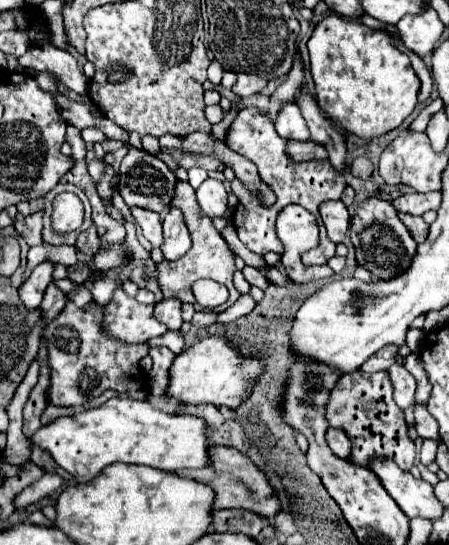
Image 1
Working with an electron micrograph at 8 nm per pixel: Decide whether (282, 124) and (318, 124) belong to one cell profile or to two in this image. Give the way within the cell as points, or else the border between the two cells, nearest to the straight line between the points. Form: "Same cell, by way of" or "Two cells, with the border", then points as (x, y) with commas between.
Two cells, with the border (294, 101), (297, 103), (297, 106), (299, 106), (299, 108), (301, 109), (301, 114), (303, 115), (305, 122), (307, 123), (310, 132), (310, 140)

